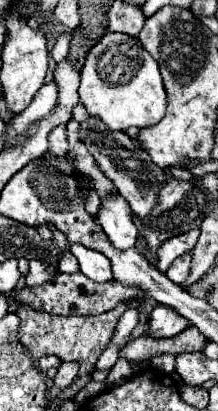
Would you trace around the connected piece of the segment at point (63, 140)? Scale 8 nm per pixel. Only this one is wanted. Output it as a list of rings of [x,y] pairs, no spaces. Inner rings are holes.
[[[65,126],[53,128],[55,132],[49,134],[49,154],[51,156],[65,156],[67,150],[67,136],[65,136]]]

